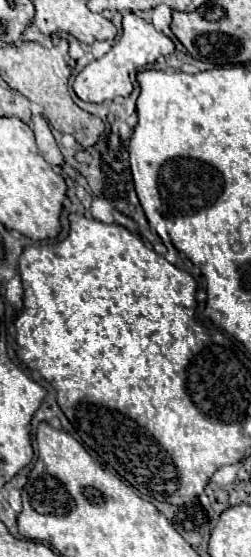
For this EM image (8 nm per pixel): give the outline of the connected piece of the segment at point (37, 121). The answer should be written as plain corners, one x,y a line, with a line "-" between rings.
32,116
32,130
36,134
36,144
38,144
38,150
42,152
44,160
50,162
52,166
62,166
62,154
60,154
60,148
50,132
50,126
46,122
46,118
42,116

